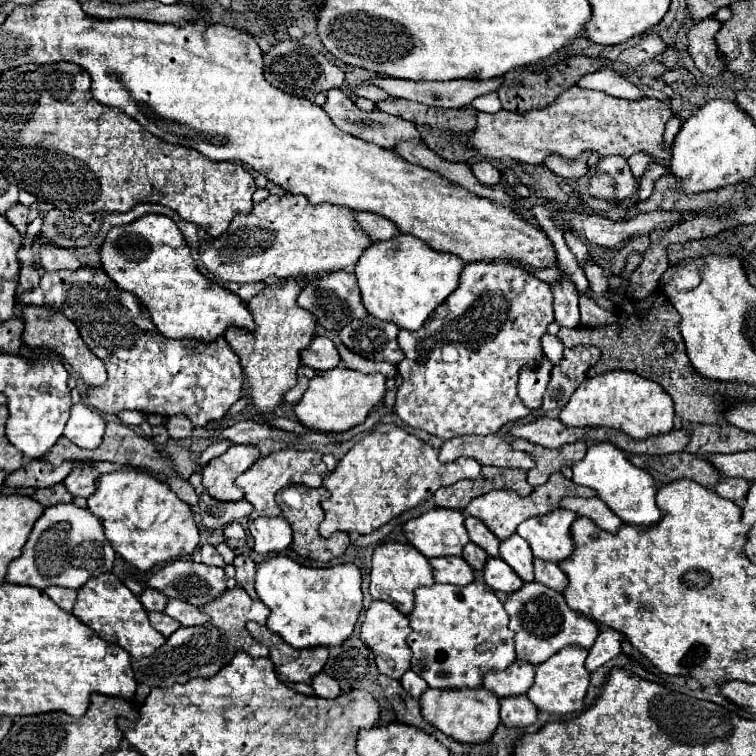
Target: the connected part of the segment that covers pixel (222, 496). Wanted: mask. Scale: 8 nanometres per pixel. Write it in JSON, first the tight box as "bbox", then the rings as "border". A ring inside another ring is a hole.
{"bbox":[202,444,260,502],"border":[[[232,444],[222,456],[210,460],[202,468],[202,484],[206,492],[222,502],[238,502],[242,500],[242,490],[234,486],[236,476],[246,472],[256,460],[260,458],[260,452],[256,446],[242,446]]]}

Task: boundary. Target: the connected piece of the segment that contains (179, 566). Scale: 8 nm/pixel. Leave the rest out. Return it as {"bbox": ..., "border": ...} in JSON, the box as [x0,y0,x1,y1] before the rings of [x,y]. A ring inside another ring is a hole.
{"bbox":[148,560,226,606],"border":[[[172,560],[148,580],[148,586],[164,592],[168,598],[204,606],[224,594],[226,580],[224,568],[206,566],[194,560]]]}

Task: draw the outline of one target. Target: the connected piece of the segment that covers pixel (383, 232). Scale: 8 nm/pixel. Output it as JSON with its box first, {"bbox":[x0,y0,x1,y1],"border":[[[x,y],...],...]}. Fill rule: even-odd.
{"bbox":[356,212,400,240],"border":[[[356,212],[356,220],[358,220],[360,228],[362,228],[372,240],[394,238],[394,236],[400,232],[400,230],[396,230],[396,226],[392,226],[392,222],[388,222],[386,218],[380,218],[380,214]]]}

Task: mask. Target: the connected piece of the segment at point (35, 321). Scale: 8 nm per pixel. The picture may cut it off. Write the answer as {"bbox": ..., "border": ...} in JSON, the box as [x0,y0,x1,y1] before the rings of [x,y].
{"bbox":[22,306,106,386],"border":[[[24,306],[22,308],[22,318],[24,318],[22,342],[30,350],[40,348],[40,350],[56,352],[88,386],[102,386],[106,382],[104,362],[98,356],[94,356],[92,350],[88,350],[88,346],[80,338],[80,332],[74,326],[74,322],[70,322],[62,312],[54,312],[54,310],[44,308],[44,306]]]}

